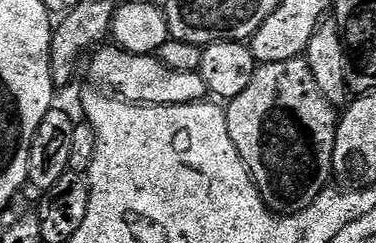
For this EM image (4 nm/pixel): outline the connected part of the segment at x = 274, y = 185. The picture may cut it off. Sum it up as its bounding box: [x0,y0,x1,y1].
[225,56,337,216]

